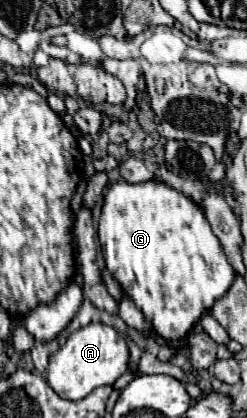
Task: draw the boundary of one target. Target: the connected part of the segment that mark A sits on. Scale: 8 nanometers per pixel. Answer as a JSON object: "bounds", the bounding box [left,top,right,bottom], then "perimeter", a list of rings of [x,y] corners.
{"bounds":[46,323,128,399],"perimeter":[[[90,323],[78,331],[74,331],[64,347],[50,357],[46,379],[50,387],[62,399],[84,399],[92,389],[100,385],[112,385],[120,375],[128,371],[128,343],[122,333],[104,323]]]}

